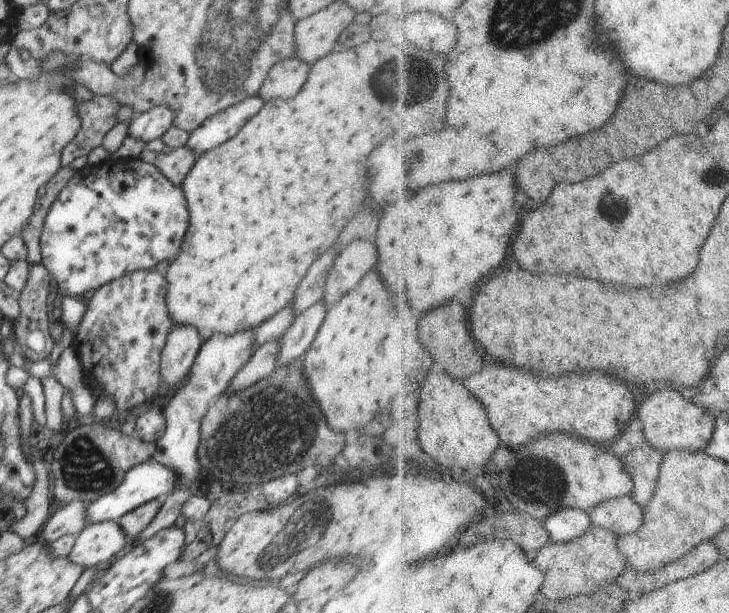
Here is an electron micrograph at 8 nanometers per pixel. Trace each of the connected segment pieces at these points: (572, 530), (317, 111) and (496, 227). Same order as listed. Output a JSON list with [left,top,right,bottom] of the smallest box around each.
[[544,508,594,543],[165,50,382,340],[378,170,520,314]]

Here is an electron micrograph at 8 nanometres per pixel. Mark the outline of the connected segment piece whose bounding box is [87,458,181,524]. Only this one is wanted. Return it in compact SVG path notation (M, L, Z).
M154 458L134 465L124 475L122 484L114 492L105 494L87 504L87 524L104 522L107 520L119 521L127 512L138 508L154 499L162 499L181 488L179 474L160 464Z

